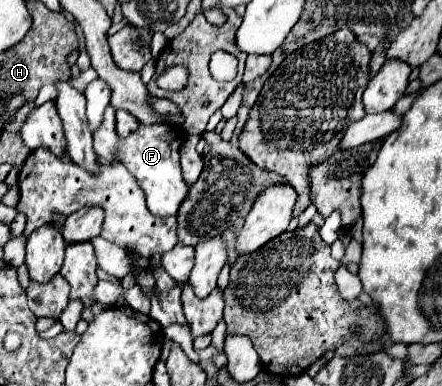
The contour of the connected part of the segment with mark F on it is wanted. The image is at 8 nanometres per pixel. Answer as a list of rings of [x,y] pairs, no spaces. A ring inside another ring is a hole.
[[[165,122],[141,126],[131,136],[123,138],[117,150],[119,162],[123,162],[127,170],[139,180],[139,186],[147,196],[147,208],[155,216],[177,216],[179,206],[189,194],[189,184],[185,184],[181,176],[179,148],[181,148],[183,134],[179,130],[181,128],[175,128]]]

